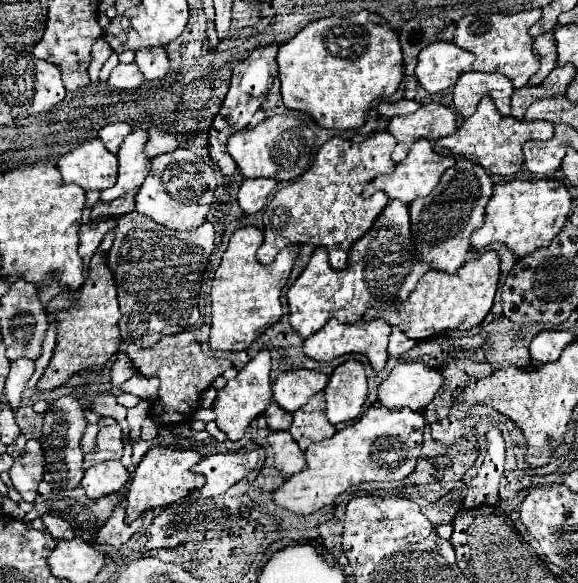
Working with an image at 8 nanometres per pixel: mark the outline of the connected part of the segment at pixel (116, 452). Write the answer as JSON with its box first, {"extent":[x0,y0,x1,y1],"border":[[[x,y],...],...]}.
{"extent":[83,423,123,469],"border":[[[117,423],[99,429],[99,435],[97,435],[97,451],[85,455],[83,469],[91,467],[93,463],[111,461],[111,459],[121,459],[121,455],[123,455],[121,435],[123,435],[123,433],[121,433],[121,427],[117,427]]]}

